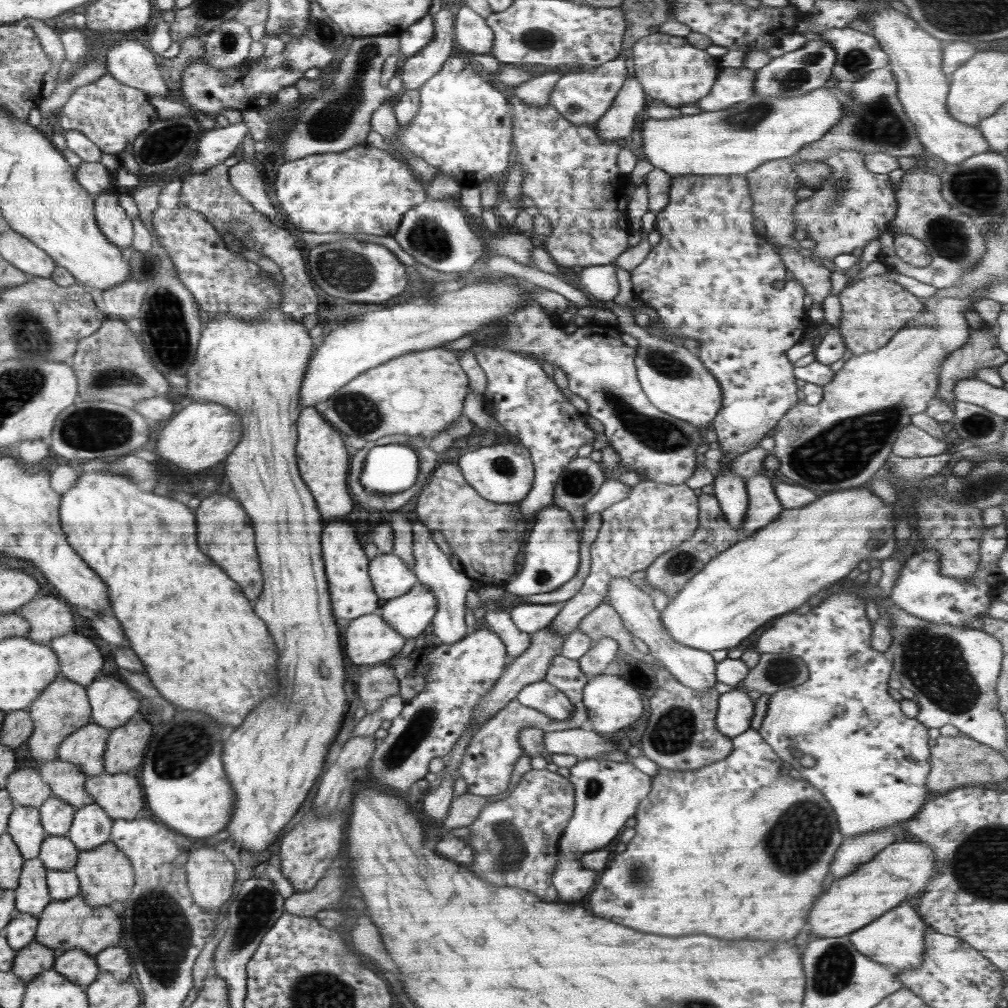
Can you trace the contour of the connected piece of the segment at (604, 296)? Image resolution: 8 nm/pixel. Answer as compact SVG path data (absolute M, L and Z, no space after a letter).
M613 264L583 267L579 274L586 291L597 301L614 300L618 296L619 283Z

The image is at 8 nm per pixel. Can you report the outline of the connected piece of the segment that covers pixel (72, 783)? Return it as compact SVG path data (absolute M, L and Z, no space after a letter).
M56 758L53 762L45 762L38 770L52 787L53 796L64 799L76 808L94 803L93 795L85 790L88 776L76 764Z

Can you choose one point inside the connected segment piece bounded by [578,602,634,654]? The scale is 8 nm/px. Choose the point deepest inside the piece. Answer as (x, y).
(603, 622)

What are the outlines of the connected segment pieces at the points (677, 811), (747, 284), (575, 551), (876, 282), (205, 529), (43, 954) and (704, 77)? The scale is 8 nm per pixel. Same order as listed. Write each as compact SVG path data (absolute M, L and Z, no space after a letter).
M754 728L738 734L732 739L732 752L724 760L714 762L698 770L667 769L659 767L657 774L652 776L651 790L648 796L638 804L636 810L636 836L627 841L626 850L622 856L616 856L612 864L600 878L600 886L590 894L592 914L610 918L622 926L644 930L650 934L662 936L684 936L684 934L710 934L714 938L724 940L768 940L768 942L786 942L794 938L798 932L806 929L806 917L814 900L822 892L822 882L828 872L828 864L833 860L834 852L842 845L844 835L840 832L836 813L830 811L830 806L822 792L814 788L810 782L792 780L792 776L781 775L778 768L781 759L773 752L773 748L764 742L760 732Z
M690 175L682 177L671 178L671 188L669 190L669 202L660 213L656 216L656 229L660 233L661 240L658 244L652 247L650 254L644 258L644 260L631 270L632 277L632 292L634 298L640 303L654 308L658 313L659 319L656 323L650 323L646 326L650 335L656 335L656 337L662 337L667 339L665 334L673 334L673 338L676 342L682 342L685 338L694 338L700 342L700 347L695 351L698 359L704 363L704 366L714 377L722 389L722 404L720 410L718 410L717 416L714 418L710 428L717 434L717 440L719 442L719 448L724 451L724 456L720 458L719 468L720 474L716 474L713 480L714 483L714 496L718 499L720 508L724 514L724 518L729 525L735 528L739 528L744 523L746 518L746 510L748 510L749 498L746 492L746 482L744 478L736 476L730 472L730 459L742 455L742 453L759 446L760 440L766 437L766 433L772 430L778 423L780 418L784 417L784 414L794 407L798 401L800 401L800 389L796 386L796 378L794 378L794 363L788 360L786 356L787 350L790 350L792 346L796 345L800 341L804 340L806 332L812 325L807 311L804 309L803 300L807 291L802 287L800 283L789 283L788 286L782 288L782 290L775 290L772 283L776 281L786 280L786 266L782 264L780 254L776 253L772 248L772 245L766 242L765 238L758 235L753 227L754 217L751 214L753 201L750 196L750 190L744 175Z
M556 505L546 510L542 509L538 512L536 524L532 526L526 540L522 570L505 582L506 593L525 597L531 594L547 593L565 585L578 572L579 544L580 534L568 510Z
M880 276L864 278L844 288L839 294L839 301L842 318L837 328L843 337L845 348L854 355L882 348L912 317L924 311L924 304L918 300L918 297Z
M214 494L202 500L196 510L198 524L198 546L204 554L208 554L222 570L242 587L244 596L254 602L263 590L263 576L260 570L260 560L256 552L254 527L252 521L241 504L232 496Z
M34 940L26 948L17 951L12 972L28 984L38 974L52 969L56 960L55 950Z
M656 32L640 38L631 50L635 64L634 75L640 81L644 92L652 100L672 107L696 105L698 100L710 94L721 70L719 58L692 46L685 37Z

